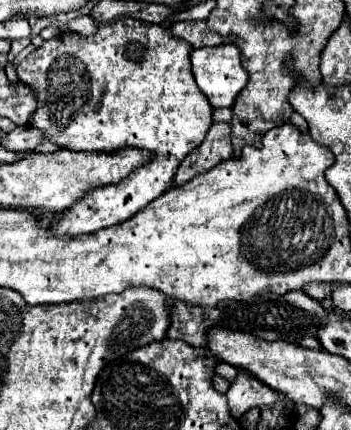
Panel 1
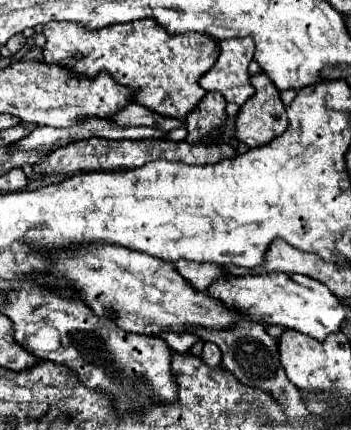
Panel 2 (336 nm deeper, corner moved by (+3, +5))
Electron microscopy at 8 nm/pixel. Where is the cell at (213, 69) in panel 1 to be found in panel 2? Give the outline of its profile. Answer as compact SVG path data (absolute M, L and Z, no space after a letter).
M251 37L225 39L219 47L221 55L217 63L201 77L199 85L205 91L219 91L229 103L243 105L255 93L247 73L255 53L255 41Z

